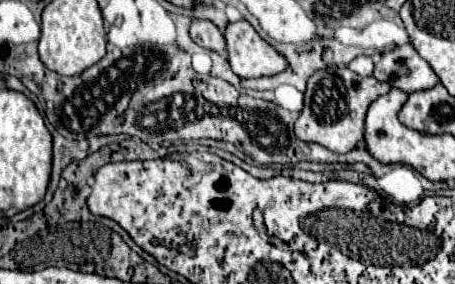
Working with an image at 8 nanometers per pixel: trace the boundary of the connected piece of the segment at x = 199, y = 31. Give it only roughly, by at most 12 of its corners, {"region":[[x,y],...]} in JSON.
{"region":[[193,19],[191,39],[225,53],[225,37],[211,21]]}

